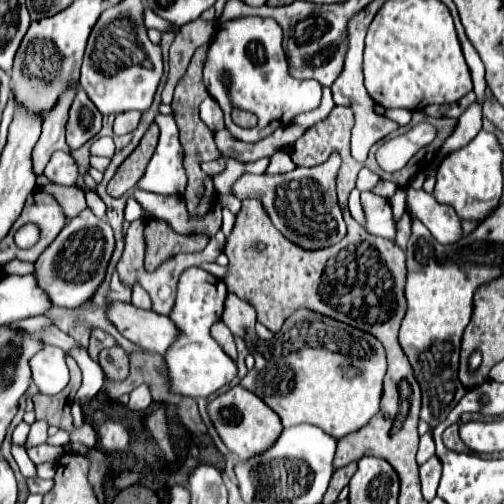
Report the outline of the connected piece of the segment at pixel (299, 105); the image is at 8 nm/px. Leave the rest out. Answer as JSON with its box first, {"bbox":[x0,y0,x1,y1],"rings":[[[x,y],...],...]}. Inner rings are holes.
{"bbox":[203,16,323,142],"rings":[[[245,16],[245,18],[237,18],[237,20],[227,20],[219,26],[219,30],[209,46],[209,52],[207,52],[207,60],[205,60],[205,68],[203,68],[203,82],[205,82],[207,92],[217,100],[217,104],[223,110],[227,130],[231,132],[233,138],[243,140],[243,142],[259,142],[259,140],[267,138],[269,134],[273,134],[279,126],[291,124],[295,116],[315,110],[321,104],[321,90],[323,90],[323,86],[317,80],[299,80],[289,74],[287,56],[283,50],[281,26],[273,18],[259,18],[259,16]],[[223,74],[229,76],[229,88],[223,82]],[[233,108],[253,112],[259,118],[259,124],[255,128],[239,128],[231,120]]]}

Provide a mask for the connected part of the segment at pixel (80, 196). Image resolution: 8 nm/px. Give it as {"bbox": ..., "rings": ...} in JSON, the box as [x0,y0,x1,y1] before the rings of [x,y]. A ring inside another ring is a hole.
{"bbox":[45,184,85,218],"rings":[[[45,184],[45,190],[59,202],[61,210],[65,212],[67,218],[77,216],[85,208],[85,194],[77,186],[55,186],[55,184]]]}

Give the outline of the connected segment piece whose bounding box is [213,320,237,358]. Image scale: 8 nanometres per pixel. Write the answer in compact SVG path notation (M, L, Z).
M217 322L213 324L213 338L223 346L223 350L231 356L231 358L237 358L237 348L235 348L235 338L231 334L231 330L225 326L225 322Z

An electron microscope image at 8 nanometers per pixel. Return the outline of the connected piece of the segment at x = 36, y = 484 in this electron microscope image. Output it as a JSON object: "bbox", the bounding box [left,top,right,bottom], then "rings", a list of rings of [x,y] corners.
{"bbox":[27,478,53,496],"rings":[[[31,478],[31,480],[27,480],[27,486],[29,486],[29,492],[31,492],[31,494],[41,494],[41,496],[45,496],[47,490],[53,488],[53,480]]]}

